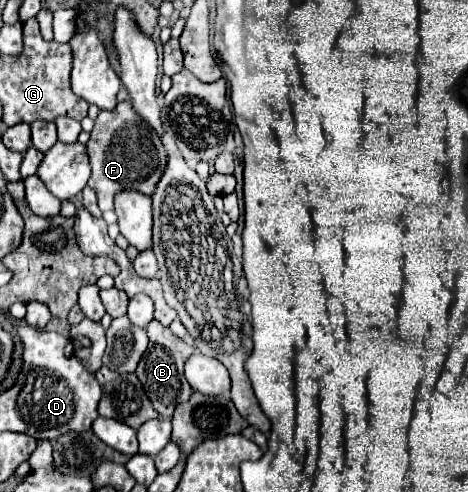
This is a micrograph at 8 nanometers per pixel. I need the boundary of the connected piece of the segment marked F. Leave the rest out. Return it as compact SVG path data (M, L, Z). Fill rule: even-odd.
M129 101L117 103L113 111L101 111L95 119L95 127L91 131L91 139L87 141L87 153L91 159L91 179L89 185L97 191L99 209L113 209L113 197L119 191L133 189L145 195L153 195L153 189L161 177L161 169L165 169L165 147L159 135L133 113Z

